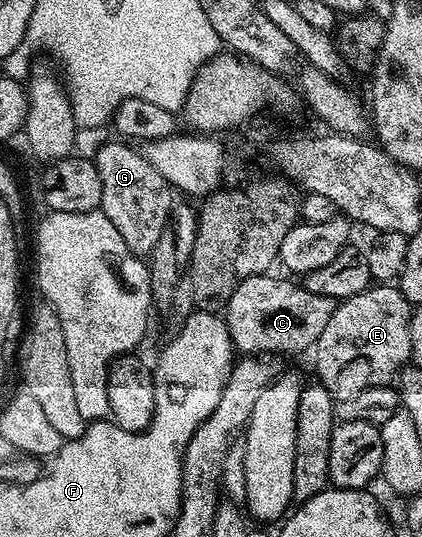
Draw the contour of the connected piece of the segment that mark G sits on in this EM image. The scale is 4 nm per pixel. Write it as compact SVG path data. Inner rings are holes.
M120 139L113 140L106 142L96 155L94 154L94 162L102 187L99 208L106 215L106 219L110 219L110 223L114 223L118 235L122 235L122 239L126 239L126 247L130 247L132 253L148 255L158 242L158 237L169 224L170 214L174 208L174 200L172 201L174 190L166 179L162 179L162 175L158 171L154 171L154 167L150 167L150 163L139 148L131 149L133 147L131 144Z

